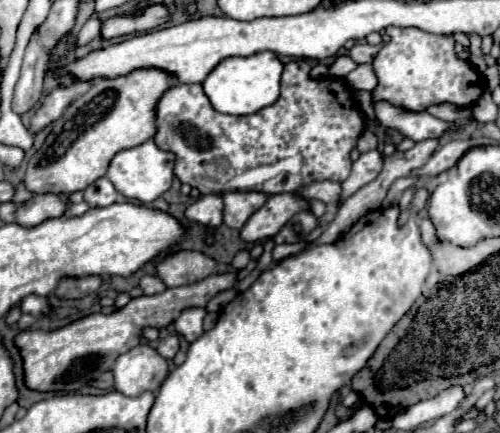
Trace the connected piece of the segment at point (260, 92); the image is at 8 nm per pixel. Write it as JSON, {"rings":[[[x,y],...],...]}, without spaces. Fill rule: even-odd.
{"rings":[[[271,51],[255,53],[251,57],[229,57],[209,73],[203,81],[203,89],[215,111],[227,115],[249,115],[273,105],[279,99],[281,73],[283,63]]]}

